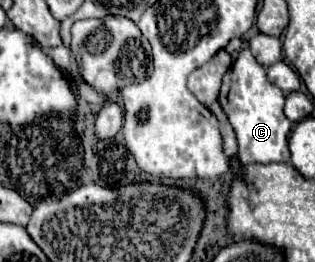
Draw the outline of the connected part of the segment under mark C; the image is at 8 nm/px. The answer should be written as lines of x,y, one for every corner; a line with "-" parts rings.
242,49
226,71
218,97
228,115
228,123
234,127
242,163
290,163
288,133
292,131
292,123
282,111
284,99
284,93
276,85
268,83
266,69
256,63
250,49

